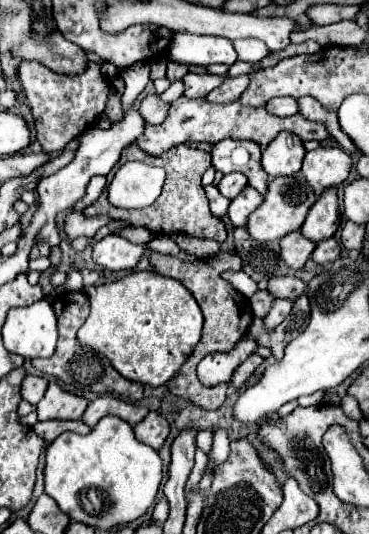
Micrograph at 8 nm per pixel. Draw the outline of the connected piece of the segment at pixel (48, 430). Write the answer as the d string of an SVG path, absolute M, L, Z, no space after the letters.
M80 419L78 421L42 421L42 423L36 423L32 427L38 437L42 437L46 443L52 443L58 435L62 435L64 431L74 431L74 433L80 433L80 435L88 435L92 429L82 423Z

